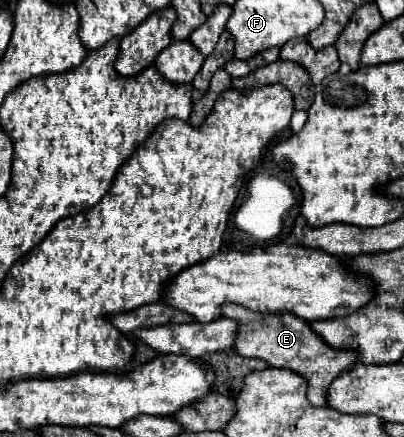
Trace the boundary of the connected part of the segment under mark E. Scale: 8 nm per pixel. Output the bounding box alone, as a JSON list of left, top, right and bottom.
[223,304,357,406]

